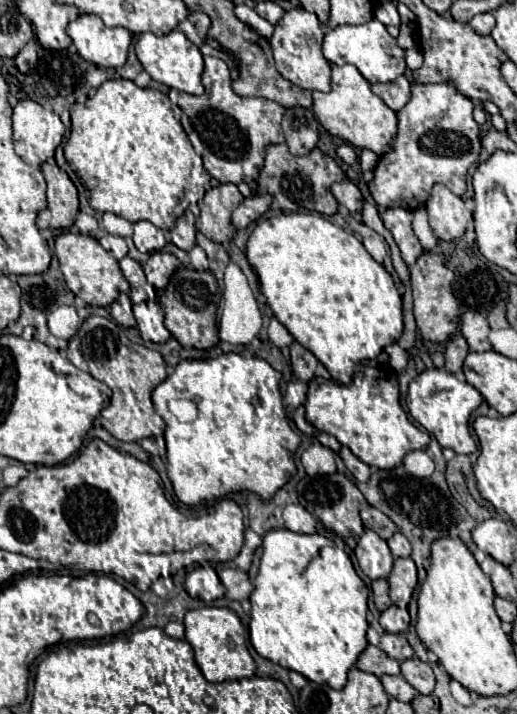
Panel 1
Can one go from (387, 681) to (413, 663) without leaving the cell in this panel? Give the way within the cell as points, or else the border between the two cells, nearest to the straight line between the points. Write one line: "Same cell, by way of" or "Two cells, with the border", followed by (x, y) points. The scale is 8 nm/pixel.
Two cells, with the border (401, 675), (406, 679), (406, 682), (409, 682), (417, 690), (417, 693)

